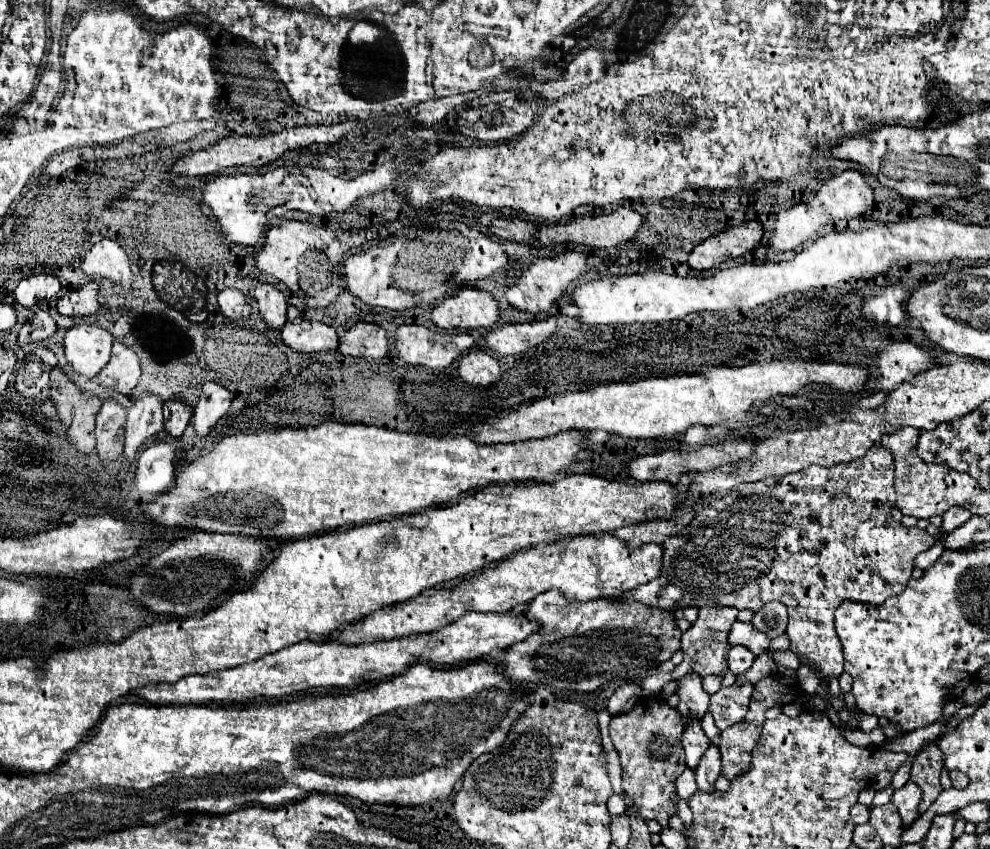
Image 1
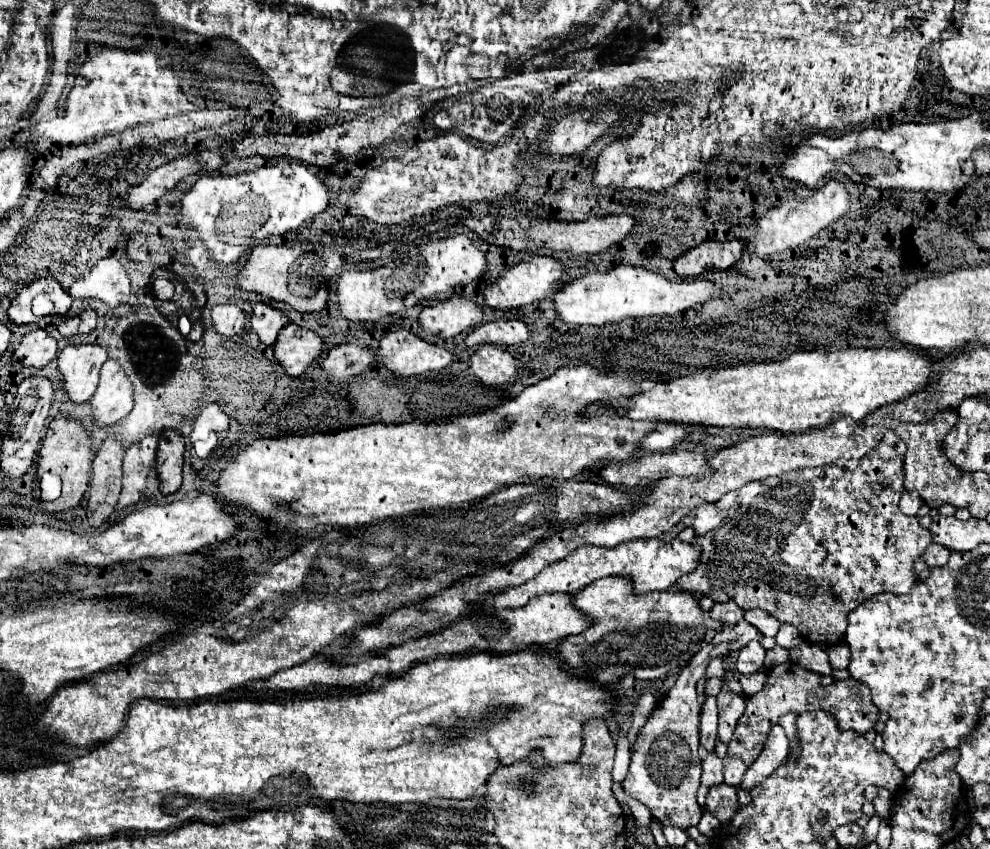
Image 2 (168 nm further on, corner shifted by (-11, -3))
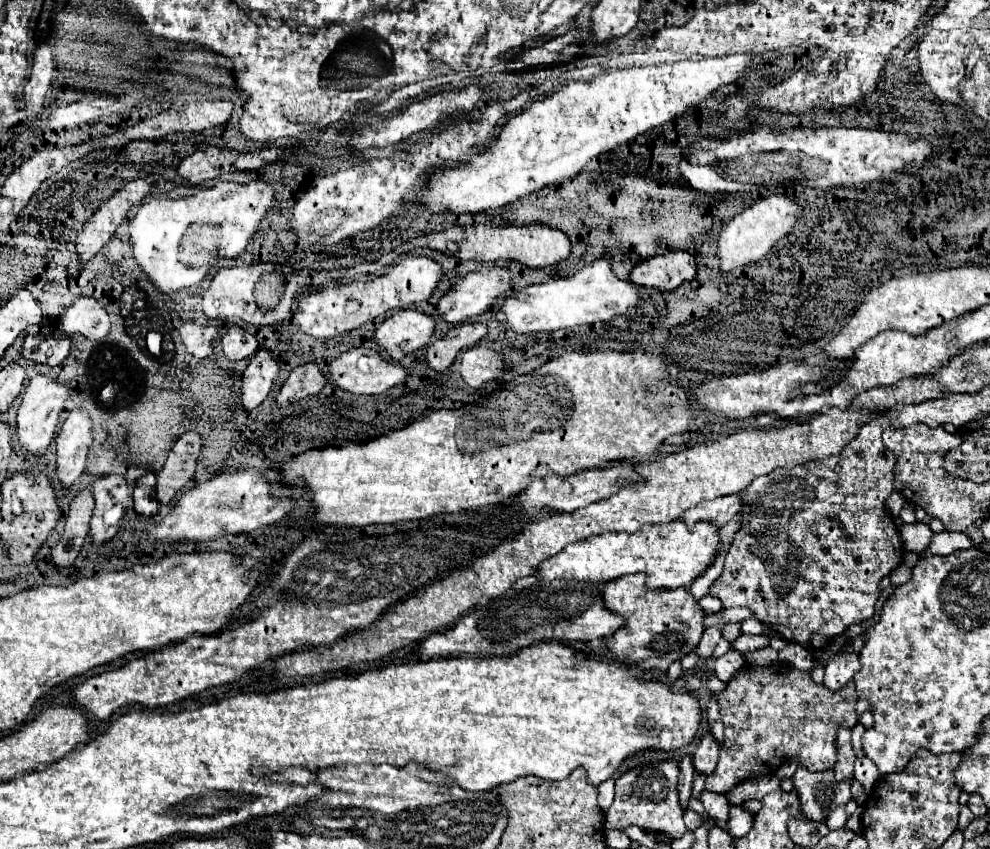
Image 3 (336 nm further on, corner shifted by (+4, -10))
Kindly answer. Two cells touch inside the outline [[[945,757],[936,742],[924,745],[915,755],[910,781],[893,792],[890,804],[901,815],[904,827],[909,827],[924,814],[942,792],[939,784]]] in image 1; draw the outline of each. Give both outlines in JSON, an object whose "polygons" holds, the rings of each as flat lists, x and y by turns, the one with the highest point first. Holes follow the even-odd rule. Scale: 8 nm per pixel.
{"polygons":[[[936,742,924,745,923,749,920,749,920,752,913,759,910,781,917,784,922,792,918,807,920,815,933,805,933,801,942,792,939,777,941,771,944,770,944,762,945,757]],[[912,781,906,782,904,786,893,792,890,804,893,804,901,815,904,827,911,826,919,818,921,793,921,789]]]}

